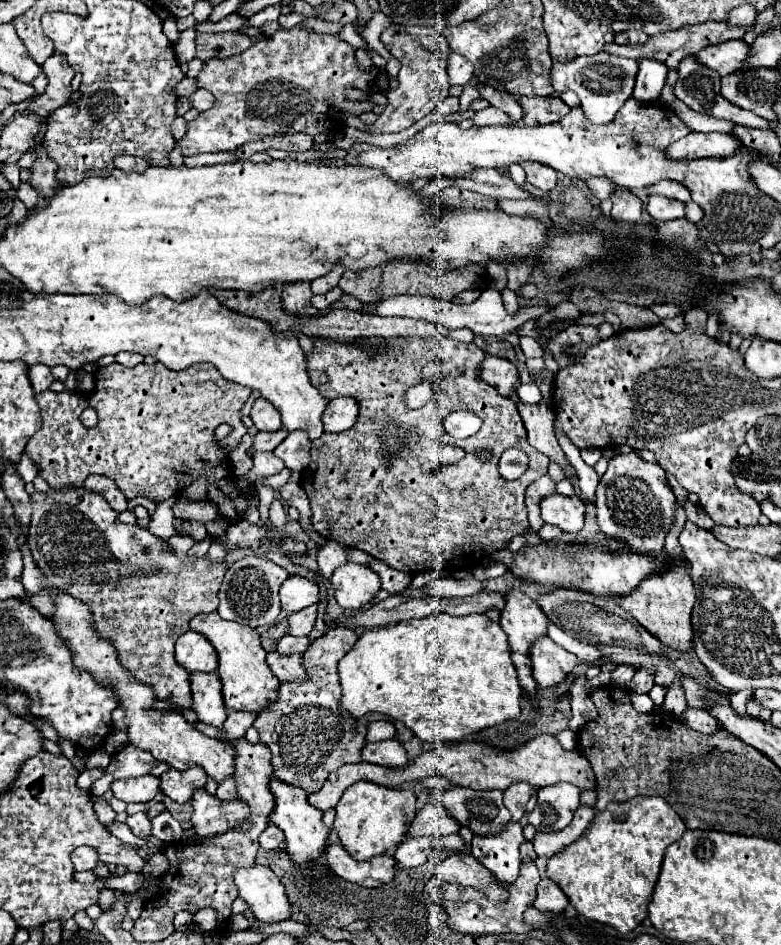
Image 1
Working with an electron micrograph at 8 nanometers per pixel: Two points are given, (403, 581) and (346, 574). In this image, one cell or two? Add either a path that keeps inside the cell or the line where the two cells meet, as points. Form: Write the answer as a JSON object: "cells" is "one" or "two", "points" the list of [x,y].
{"cells":"two","points":[[367,566],[369,566],[375,573],[377,573],[377,575],[379,575],[381,580],[381,589]]}

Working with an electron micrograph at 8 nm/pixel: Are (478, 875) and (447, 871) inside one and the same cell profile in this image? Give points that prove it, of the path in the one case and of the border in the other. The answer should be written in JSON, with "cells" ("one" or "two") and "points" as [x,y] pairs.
{"cells":"one","points":[[462,872]]}

